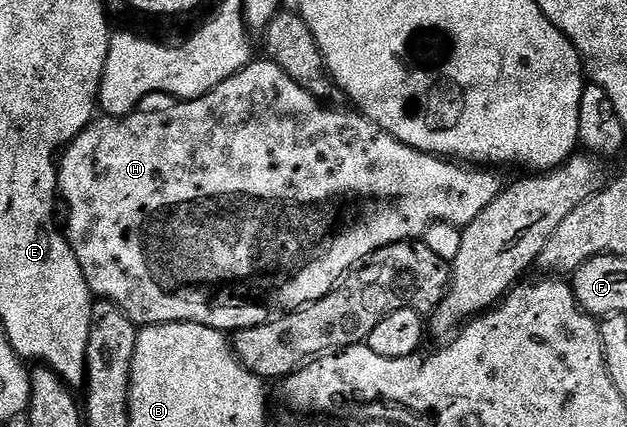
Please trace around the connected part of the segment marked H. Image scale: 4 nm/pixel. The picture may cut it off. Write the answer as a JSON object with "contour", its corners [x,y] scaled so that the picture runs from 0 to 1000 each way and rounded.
{"contour":[[[400,141],[394,145],[383,169],[364,178],[364,187],[357,187],[357,197],[351,197],[343,211],[317,230],[284,234],[271,244],[278,248],[265,248],[260,258],[233,258],[234,253],[226,253],[215,265],[201,269],[199,276],[152,274],[150,283],[132,300],[118,321],[116,333],[97,354],[96,377],[91,382],[93,454],[97,471],[99,464],[105,471],[105,492],[112,499],[105,511],[105,529],[102,520],[102,546],[112,567],[115,590],[121,590],[121,609],[128,609],[128,637],[134,637],[134,656],[140,656],[140,674],[152,700],[163,703],[163,698],[171,698],[175,705],[171,710],[180,712],[187,724],[193,726],[222,766],[254,763],[263,754],[311,754],[321,763],[330,763],[340,773],[352,773],[356,778],[408,768],[415,759],[431,752],[434,742],[434,728],[418,707],[426,707],[431,717],[450,714],[448,724],[456,731],[477,726],[478,719],[490,717],[493,707],[502,707],[528,689],[553,642],[595,604],[604,585],[619,581],[633,567],[657,567],[671,560],[678,550],[679,536],[692,520],[713,520],[732,534],[753,525],[753,515],[759,515],[759,506],[766,506],[766,496],[772,496],[772,487],[778,487],[778,478],[785,478],[785,468],[791,468],[794,452],[804,443],[804,426],[799,426],[788,410],[793,405],[786,396],[758,393],[754,386],[732,384],[729,377],[713,375],[710,368],[695,361],[670,356],[663,347],[632,328],[619,309],[612,309],[612,300],[606,300],[596,286],[589,286],[581,269],[566,262],[563,255],[534,253],[518,239],[512,239],[507,230],[499,230],[496,220],[485,215],[485,206],[478,206],[478,197],[472,197],[472,187],[466,187],[466,178],[459,178],[459,169],[448,164],[439,145],[429,141],[416,143]]]}

